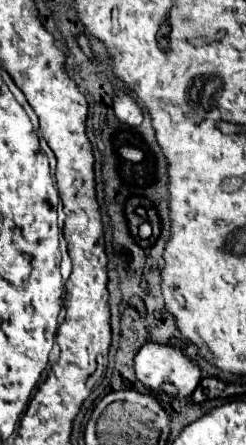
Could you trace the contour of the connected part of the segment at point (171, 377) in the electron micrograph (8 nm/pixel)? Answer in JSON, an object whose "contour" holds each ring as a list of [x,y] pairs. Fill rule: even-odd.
{"contour":[[[146,342],[134,360],[136,378],[154,392],[166,392],[166,382],[178,388],[178,396],[190,396],[200,382],[200,368],[180,348]]]}

